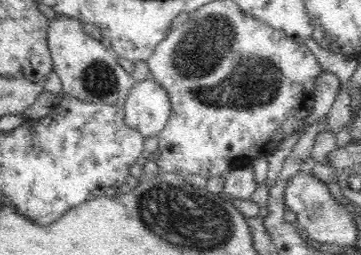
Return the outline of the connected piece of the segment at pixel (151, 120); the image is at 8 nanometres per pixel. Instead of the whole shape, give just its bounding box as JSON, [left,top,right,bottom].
[124,78,170,135]

